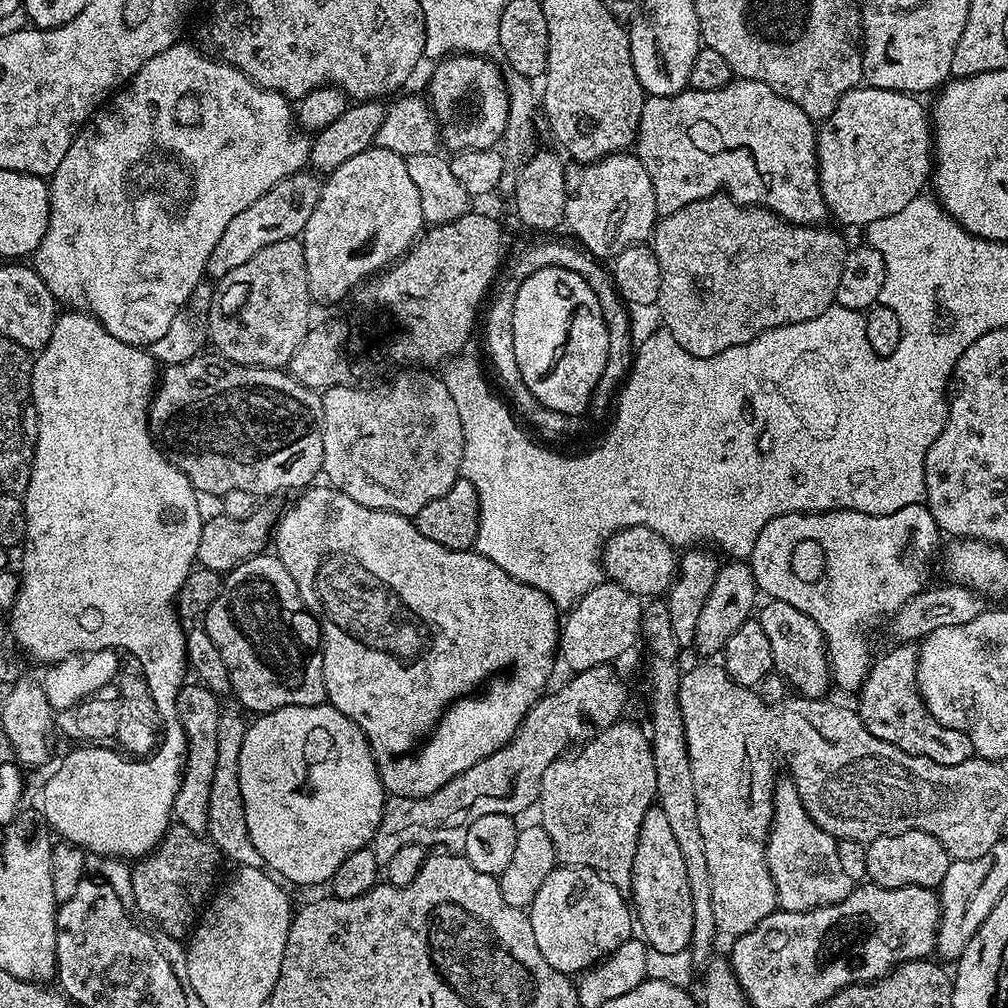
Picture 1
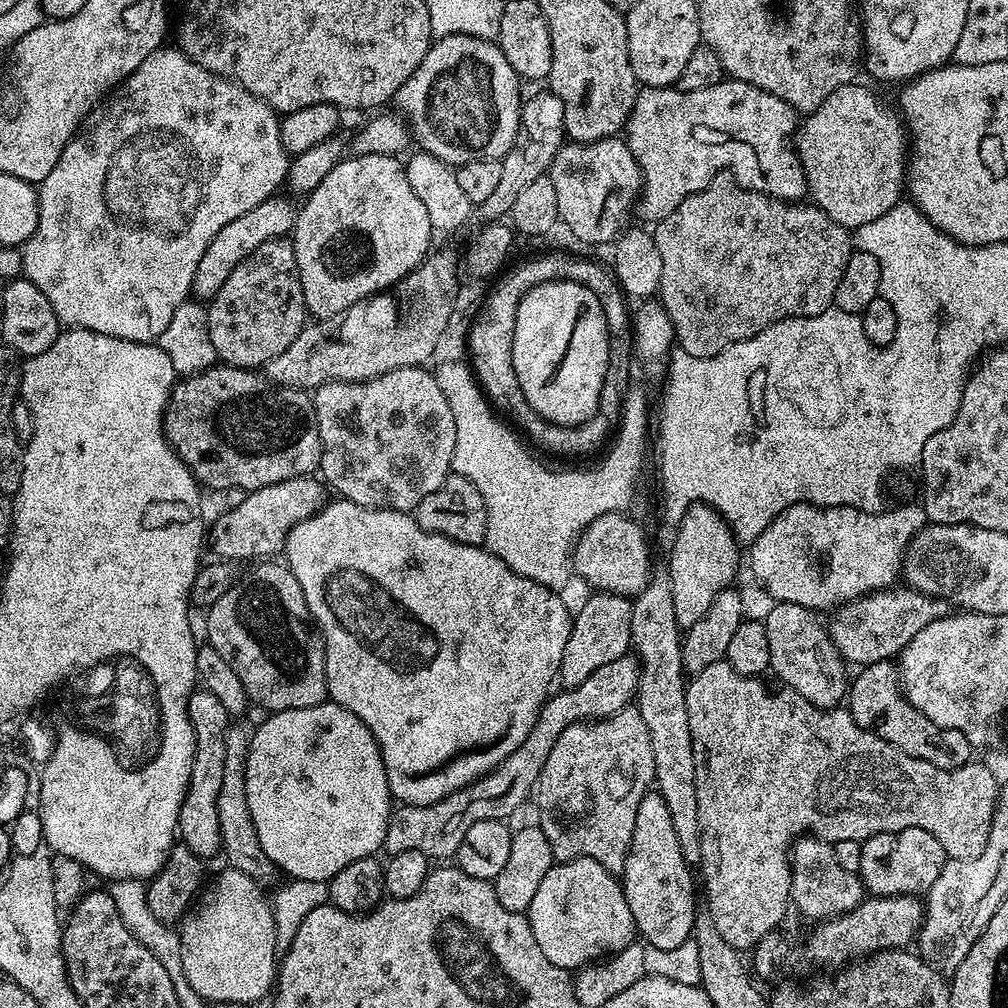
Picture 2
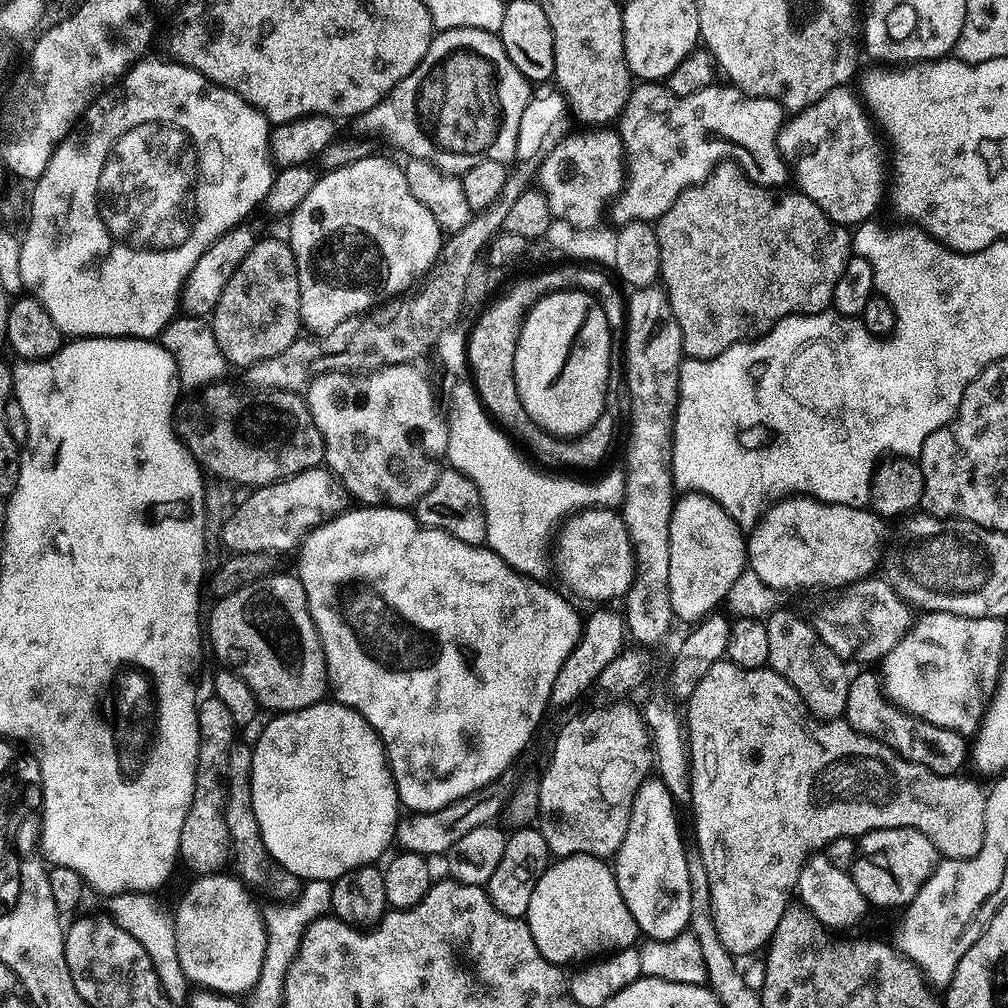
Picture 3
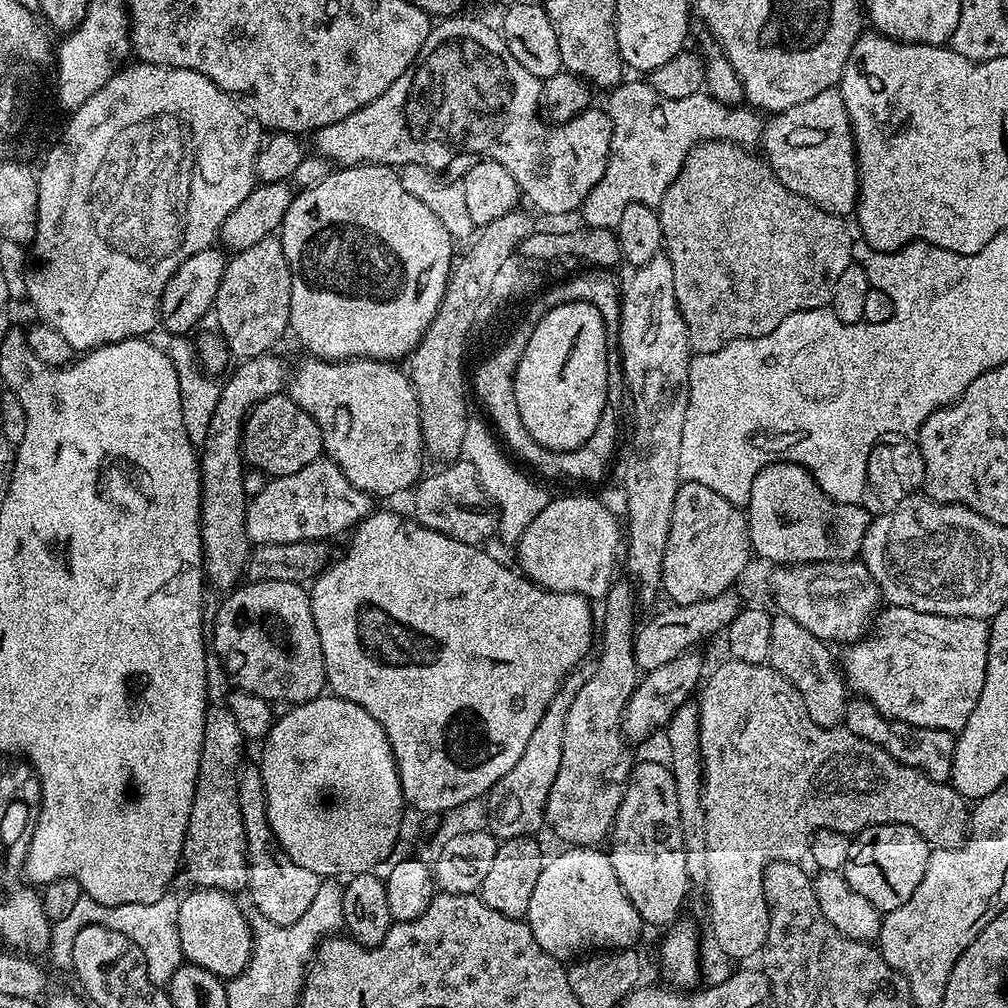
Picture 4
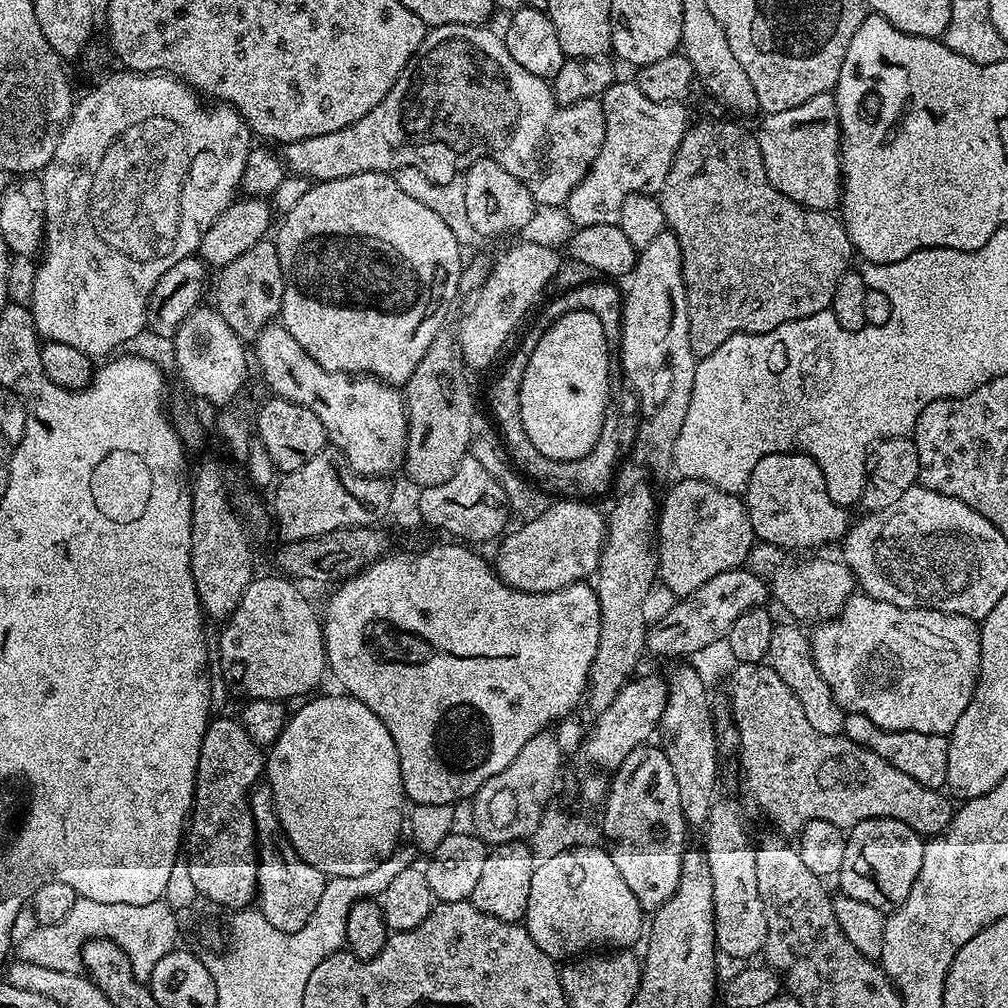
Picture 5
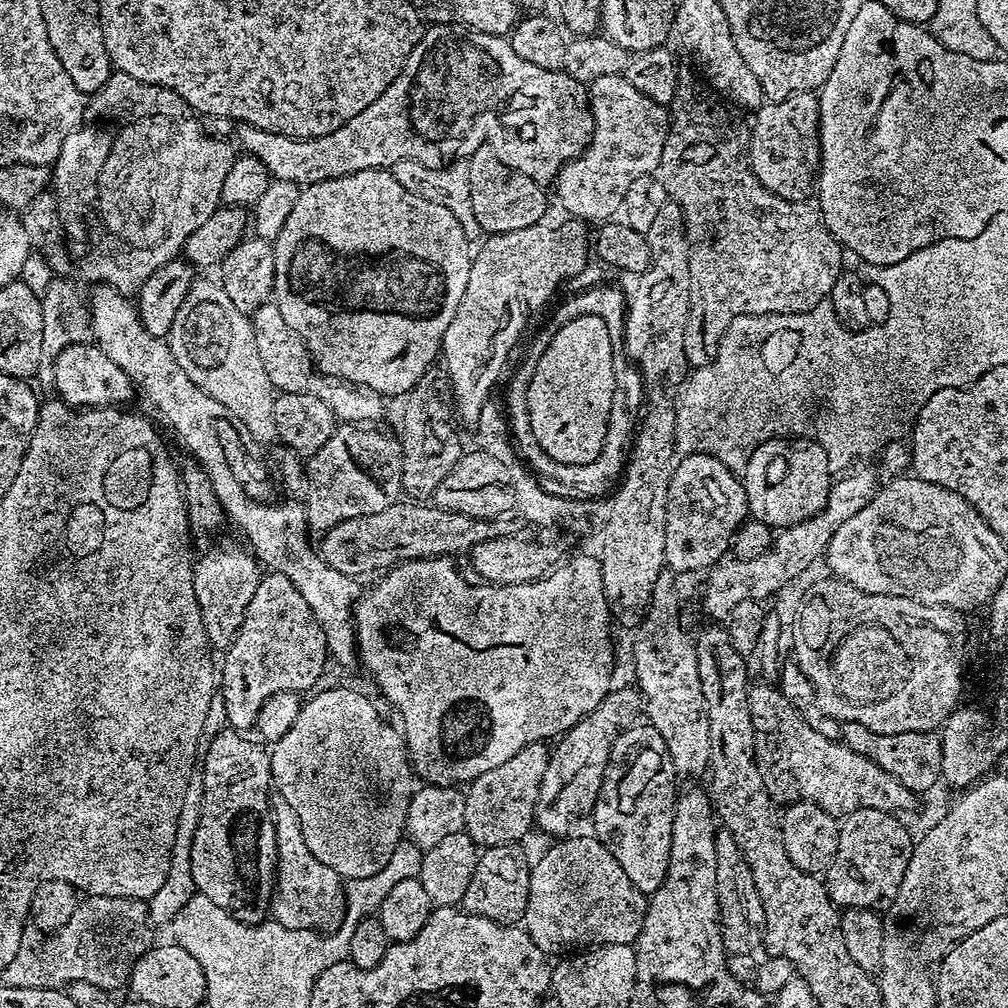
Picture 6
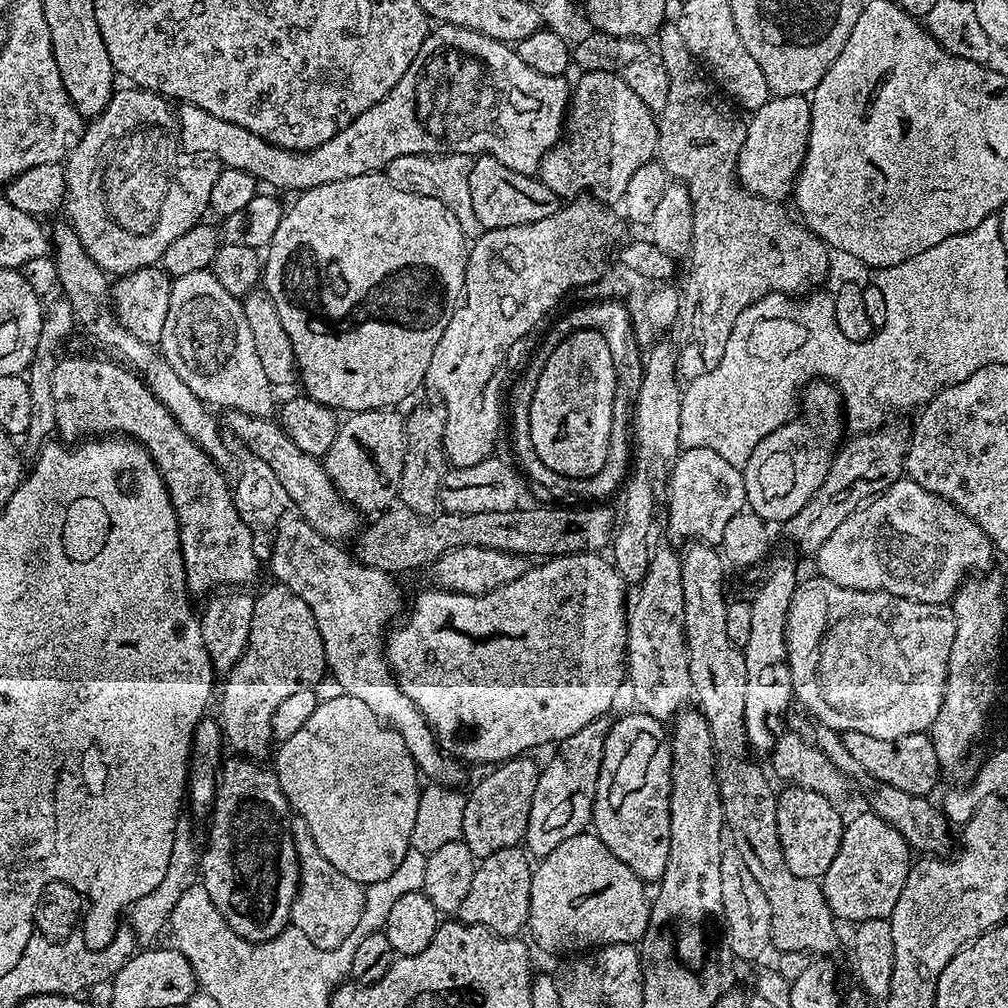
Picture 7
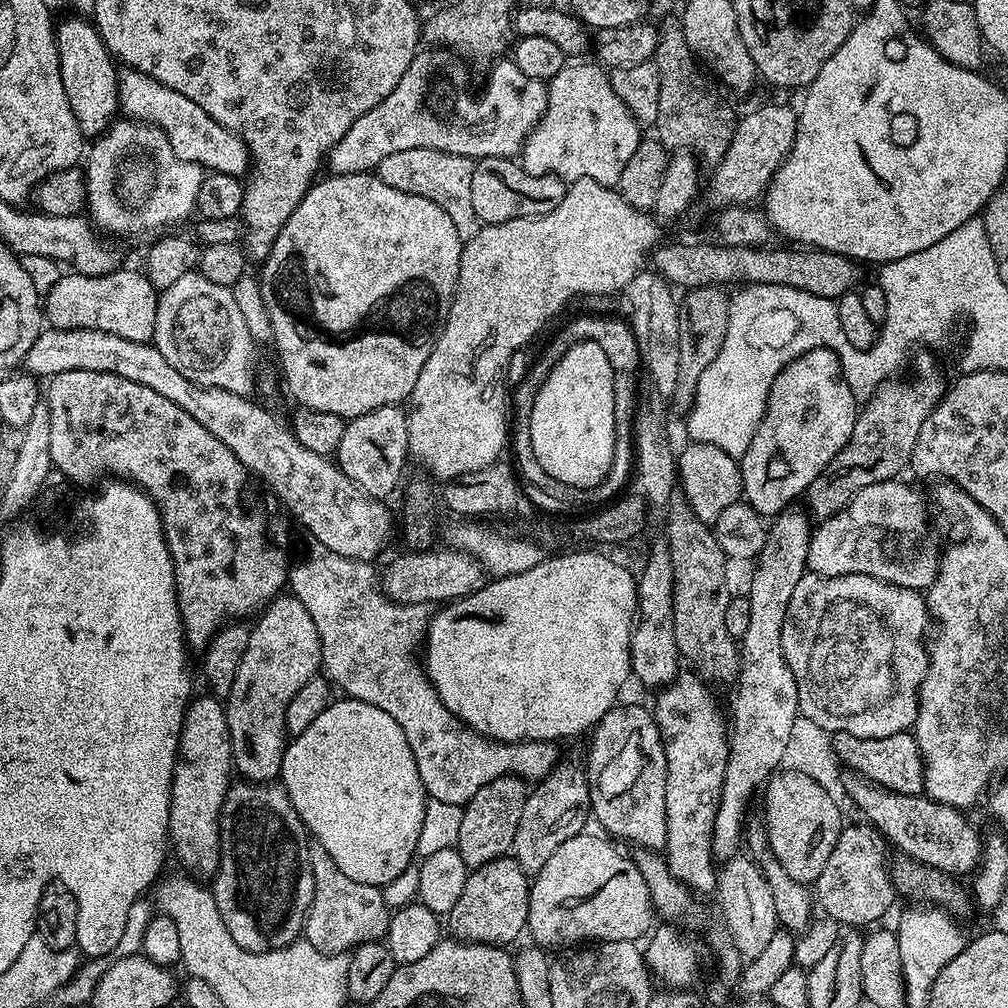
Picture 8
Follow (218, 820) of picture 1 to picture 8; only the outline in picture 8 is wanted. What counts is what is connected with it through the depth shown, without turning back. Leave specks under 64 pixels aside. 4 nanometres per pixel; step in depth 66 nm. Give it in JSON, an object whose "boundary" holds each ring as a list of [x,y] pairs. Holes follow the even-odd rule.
{"boundary":[[[313,843],[308,850],[308,857],[312,863],[312,873],[314,874],[314,898],[308,908],[308,915],[304,917],[303,939],[314,946],[324,956],[342,956],[351,953],[360,947],[361,944],[380,942],[388,935],[388,917],[390,909],[388,903],[384,901],[384,893],[377,885],[354,882],[354,878],[346,878],[338,866],[326,854],[326,850],[321,844]]]}

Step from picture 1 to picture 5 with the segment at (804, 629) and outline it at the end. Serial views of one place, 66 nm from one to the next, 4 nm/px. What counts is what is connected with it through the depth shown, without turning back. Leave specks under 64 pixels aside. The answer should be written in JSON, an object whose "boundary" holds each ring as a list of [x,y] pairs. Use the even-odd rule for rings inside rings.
{"boundary":[[[792,622],[787,623],[777,623],[773,627],[767,663],[798,698],[799,705],[805,711],[810,726],[813,726],[814,730],[820,734],[839,736],[843,733],[845,713],[836,704],[836,700],[833,698],[829,686],[826,685],[825,679],[817,672],[817,666],[811,654],[812,641],[806,635],[806,632],[800,629],[803,627]]]}

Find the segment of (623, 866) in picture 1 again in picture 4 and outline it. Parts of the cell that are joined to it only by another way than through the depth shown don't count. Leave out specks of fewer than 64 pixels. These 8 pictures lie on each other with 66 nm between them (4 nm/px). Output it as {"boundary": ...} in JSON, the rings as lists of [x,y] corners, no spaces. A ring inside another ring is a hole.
{"boundary":[[[613,583],[602,601],[604,629],[598,632],[600,658],[596,669],[585,679],[582,690],[570,702],[566,734],[562,734],[562,762],[554,774],[554,786],[546,798],[547,827],[568,846],[596,846],[612,831],[618,806],[628,786],[634,759],[622,731],[624,708],[636,689],[641,668],[636,664],[636,608],[638,592],[631,583]]]}

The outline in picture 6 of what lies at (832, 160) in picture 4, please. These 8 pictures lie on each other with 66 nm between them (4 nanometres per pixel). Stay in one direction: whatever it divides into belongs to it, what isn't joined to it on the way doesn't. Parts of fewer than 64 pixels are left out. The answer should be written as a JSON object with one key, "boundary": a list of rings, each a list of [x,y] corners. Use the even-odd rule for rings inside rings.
{"boundary":[[[803,92],[802,94],[794,94],[789,100],[778,100],[775,102],[768,102],[763,105],[755,113],[756,121],[751,121],[750,131],[752,134],[752,141],[748,147],[748,160],[752,163],[754,174],[758,178],[758,182],[762,182],[762,186],[766,186],[766,190],[770,190],[774,194],[778,194],[778,198],[783,200],[791,200],[793,202],[807,201],[807,196],[814,192],[814,185],[818,180],[818,173],[820,171],[820,101],[816,92]]]}

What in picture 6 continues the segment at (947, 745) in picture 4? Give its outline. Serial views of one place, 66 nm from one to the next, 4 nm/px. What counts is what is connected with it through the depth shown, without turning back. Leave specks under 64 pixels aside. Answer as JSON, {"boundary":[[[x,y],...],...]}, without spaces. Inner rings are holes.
{"boundary":[[[843,722],[842,742],[854,754],[862,754],[862,758],[870,758],[886,770],[886,774],[894,774],[902,786],[911,792],[923,794],[928,792],[942,780],[942,746],[941,737],[936,732],[907,732],[906,734],[878,734],[870,730],[870,726],[862,726],[862,722]]]}

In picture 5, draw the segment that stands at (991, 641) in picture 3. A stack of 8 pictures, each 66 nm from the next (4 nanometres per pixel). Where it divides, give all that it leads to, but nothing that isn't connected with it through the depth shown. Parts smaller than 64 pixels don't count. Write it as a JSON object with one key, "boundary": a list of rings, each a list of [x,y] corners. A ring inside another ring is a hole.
{"boundary":[[[853,594],[845,602],[840,615],[832,617],[815,625],[810,632],[812,641],[812,658],[816,663],[817,672],[825,679],[826,685],[832,691],[833,698],[840,709],[845,713],[862,714],[874,722],[882,730],[891,732],[917,732],[918,734],[938,734],[939,736],[951,733],[952,727],[962,718],[962,710],[972,700],[972,692],[976,689],[976,682],[980,674],[980,630],[977,621],[969,616],[959,616],[953,612],[939,612],[933,608],[903,608],[894,606],[890,602],[876,600],[873,596]]]}

